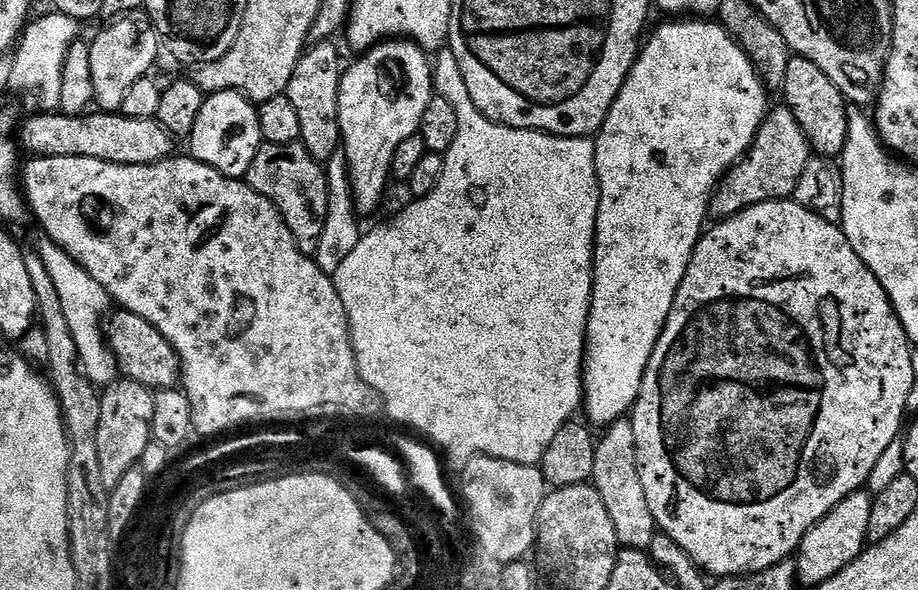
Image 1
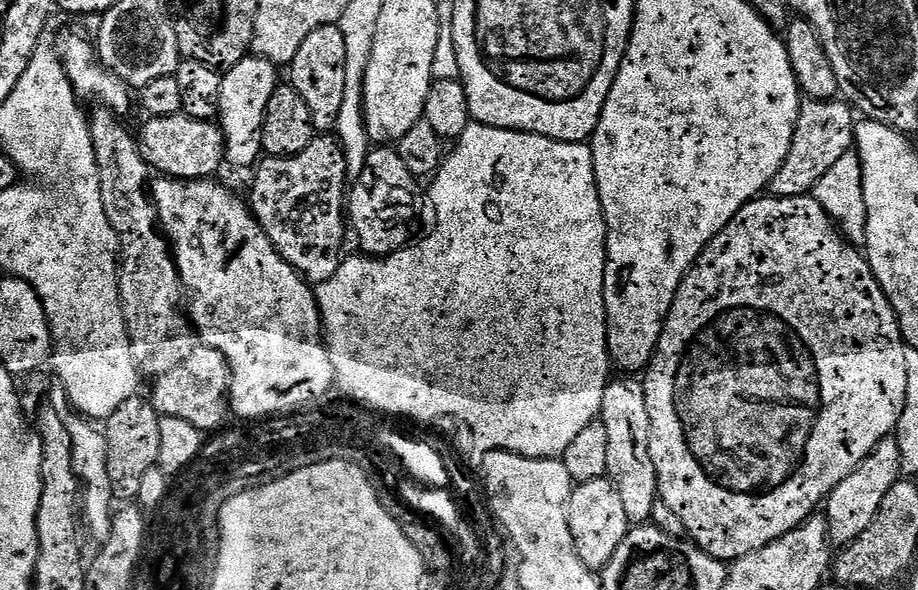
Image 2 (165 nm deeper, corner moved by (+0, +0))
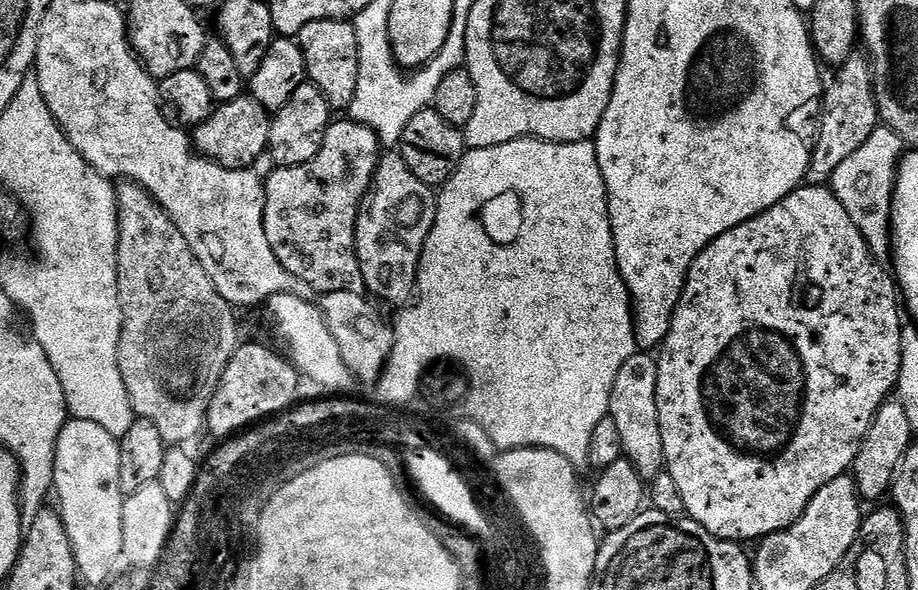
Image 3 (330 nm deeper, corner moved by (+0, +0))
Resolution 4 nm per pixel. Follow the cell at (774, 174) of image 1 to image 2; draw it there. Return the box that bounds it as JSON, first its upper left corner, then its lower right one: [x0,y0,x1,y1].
[771,99,857,198]

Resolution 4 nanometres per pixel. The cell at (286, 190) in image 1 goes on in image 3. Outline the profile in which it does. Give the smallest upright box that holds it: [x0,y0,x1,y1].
[264,119,382,293]

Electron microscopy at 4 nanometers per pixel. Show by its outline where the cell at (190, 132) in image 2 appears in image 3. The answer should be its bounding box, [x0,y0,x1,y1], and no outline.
[190,94,271,170]

